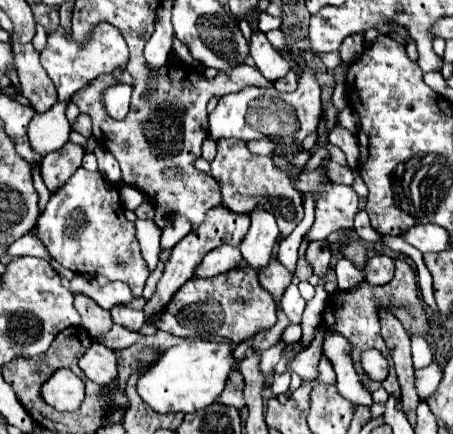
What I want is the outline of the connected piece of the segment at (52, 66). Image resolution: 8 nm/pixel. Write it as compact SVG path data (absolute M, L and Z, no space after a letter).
M98 23L92 31L92 37L86 41L86 45L80 45L72 39L72 33L58 27L54 33L48 35L48 43L42 49L42 55L46 55L46 73L54 81L58 89L58 99L68 101L76 91L86 87L92 79L110 73L116 67L126 67L126 42L120 35L120 31L108 23Z

